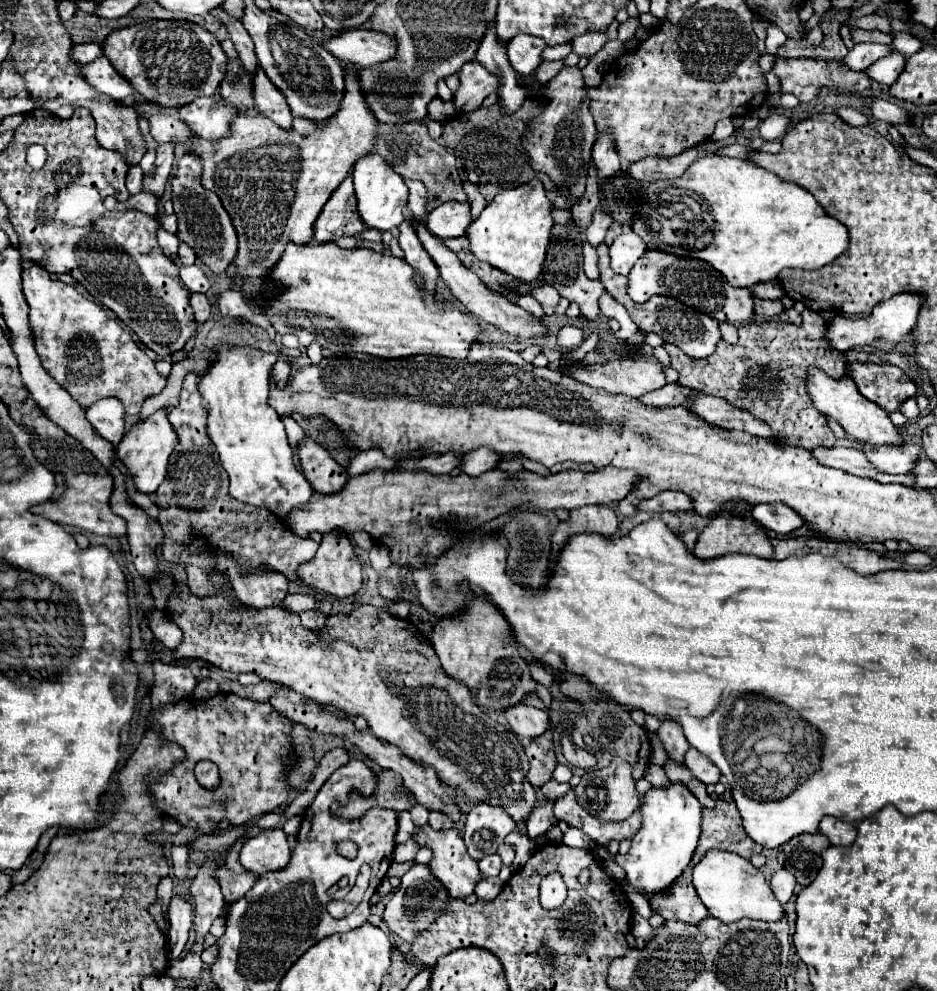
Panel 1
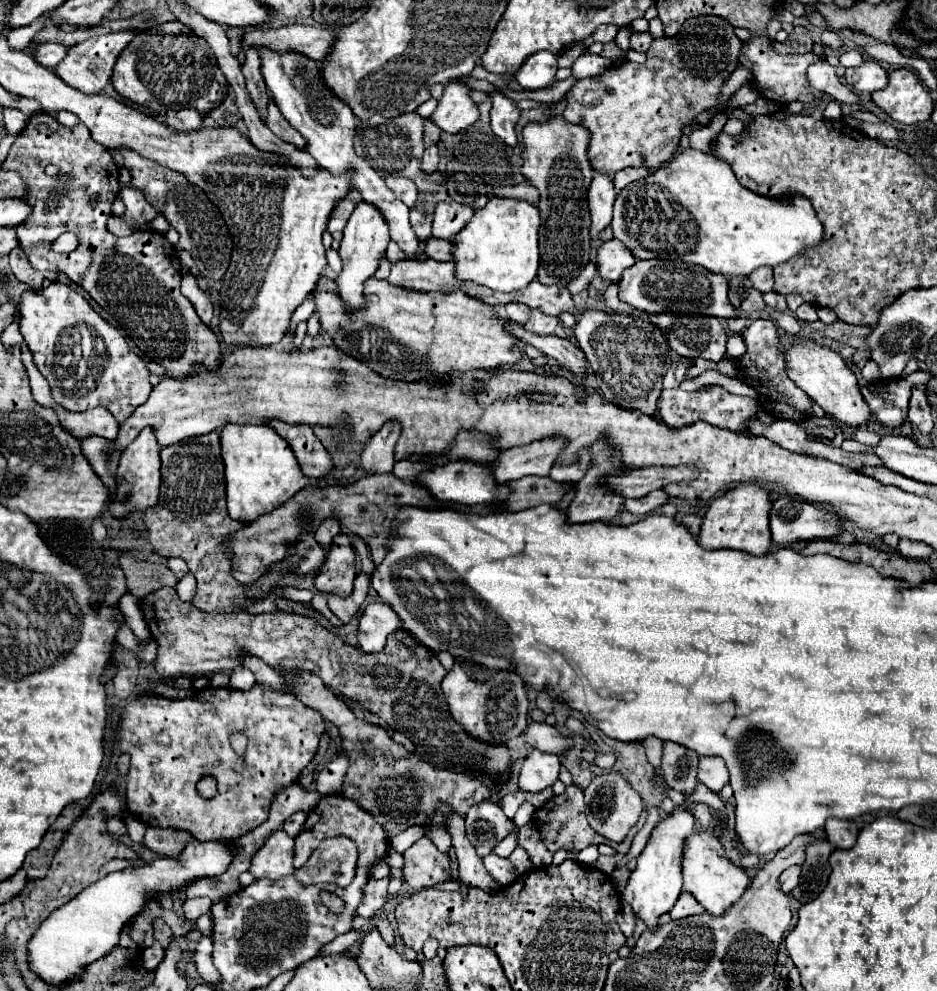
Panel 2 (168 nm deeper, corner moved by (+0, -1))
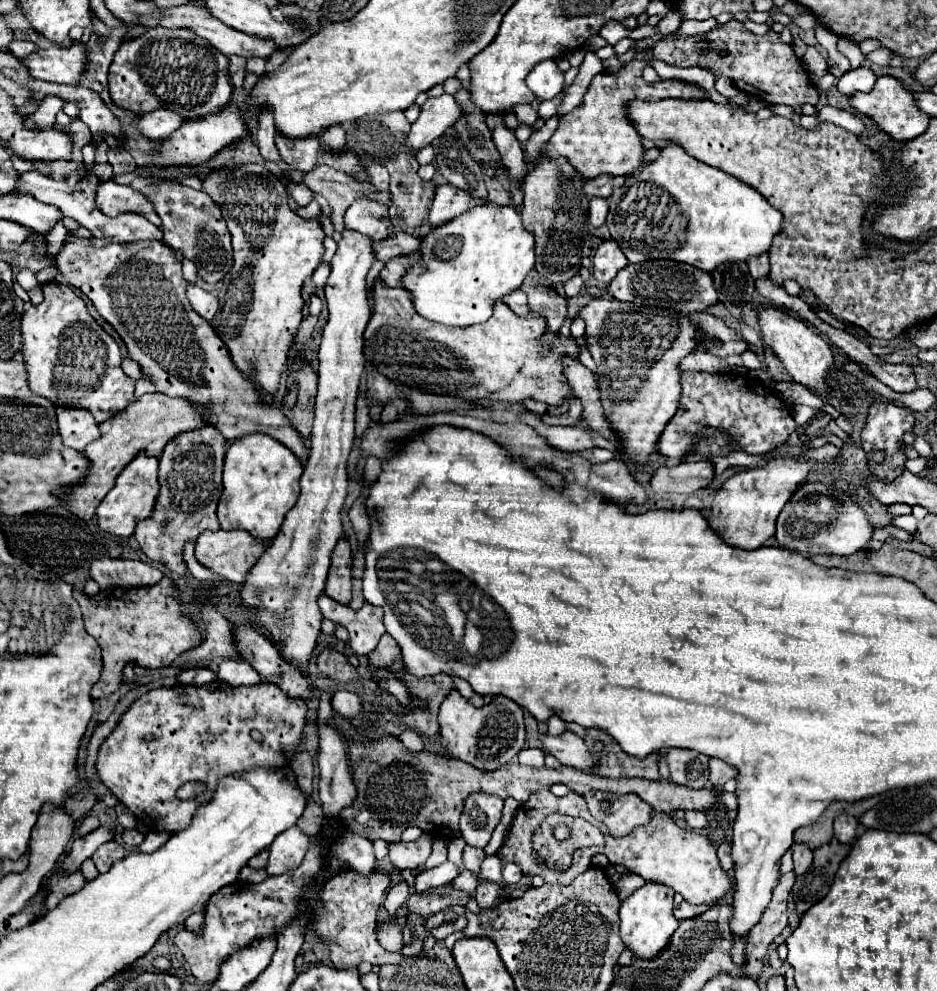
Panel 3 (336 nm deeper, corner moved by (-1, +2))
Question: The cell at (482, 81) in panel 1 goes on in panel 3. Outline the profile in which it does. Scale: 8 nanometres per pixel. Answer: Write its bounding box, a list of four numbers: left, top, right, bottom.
[409,94,465,152]

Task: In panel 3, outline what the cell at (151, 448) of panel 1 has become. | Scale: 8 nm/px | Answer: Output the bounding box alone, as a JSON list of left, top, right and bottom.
[97,452,159,536]

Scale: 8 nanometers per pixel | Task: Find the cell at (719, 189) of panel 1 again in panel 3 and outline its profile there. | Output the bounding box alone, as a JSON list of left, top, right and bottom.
[607,144,783,272]

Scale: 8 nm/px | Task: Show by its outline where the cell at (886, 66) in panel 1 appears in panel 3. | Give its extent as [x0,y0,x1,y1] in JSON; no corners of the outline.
[837,66,877,94]

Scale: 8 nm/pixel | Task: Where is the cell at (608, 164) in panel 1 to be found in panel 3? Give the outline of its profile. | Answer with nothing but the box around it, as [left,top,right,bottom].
[589,198,609,228]

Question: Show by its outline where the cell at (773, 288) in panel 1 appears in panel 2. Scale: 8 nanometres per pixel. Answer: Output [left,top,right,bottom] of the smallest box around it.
[750,269,774,293]

